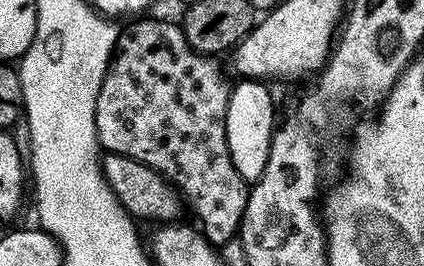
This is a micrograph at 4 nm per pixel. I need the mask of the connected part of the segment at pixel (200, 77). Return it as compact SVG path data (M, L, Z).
M149 16L135 19L131 21L134 23L128 25L125 30L123 27L123 29L119 31L116 40L116 52L113 54L111 62L108 63L108 71L102 80L102 88L98 92L98 100L96 101L96 138L100 141L101 147L103 147L107 153L118 153L124 157L133 158L156 170L157 173L167 178L168 181L177 187L183 188L183 186L188 186L185 190L184 188L182 190L182 198L186 203L187 209L189 206L189 208L205 222L205 226L202 226L204 237L207 238L213 246L222 248L228 241L235 239L240 233L240 221L246 212L248 191L250 189L248 181L236 173L236 169L232 163L232 157L230 156L228 141L226 140L226 108L232 95L230 81L228 82L227 76L224 75L223 68L220 67L221 59L219 57L199 54L197 50L188 43L184 35L183 25L148 17Z

